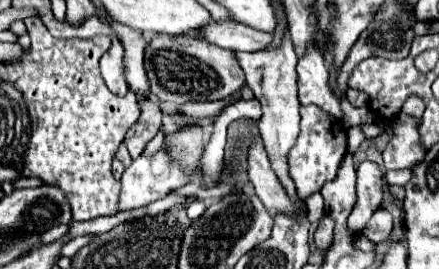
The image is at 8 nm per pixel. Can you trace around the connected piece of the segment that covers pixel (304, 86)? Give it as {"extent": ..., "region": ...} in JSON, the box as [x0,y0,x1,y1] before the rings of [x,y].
{"extent":[298,43,342,117],"region":[[[308,43],[306,53],[298,59],[298,97],[302,105],[318,105],[332,117],[342,117],[338,97],[328,87],[324,55],[316,43]]]}

